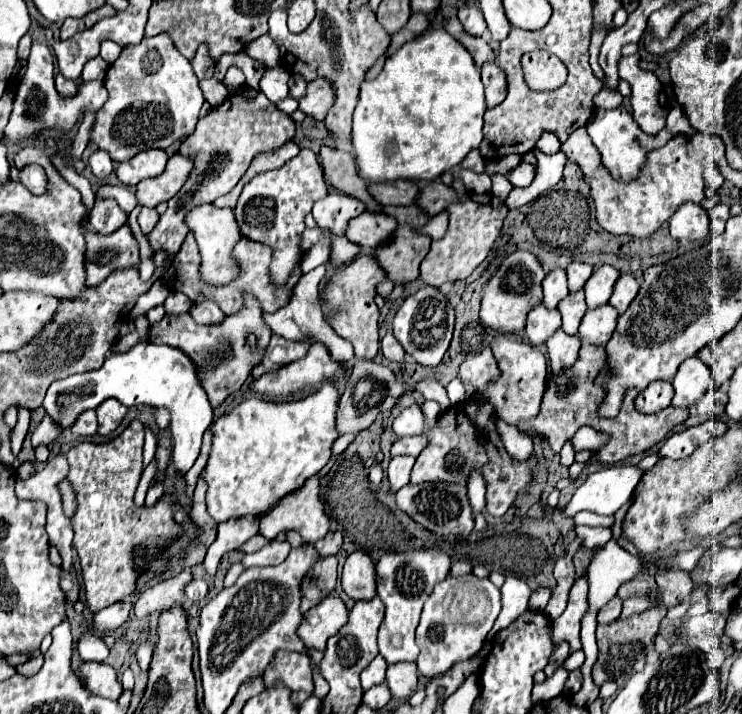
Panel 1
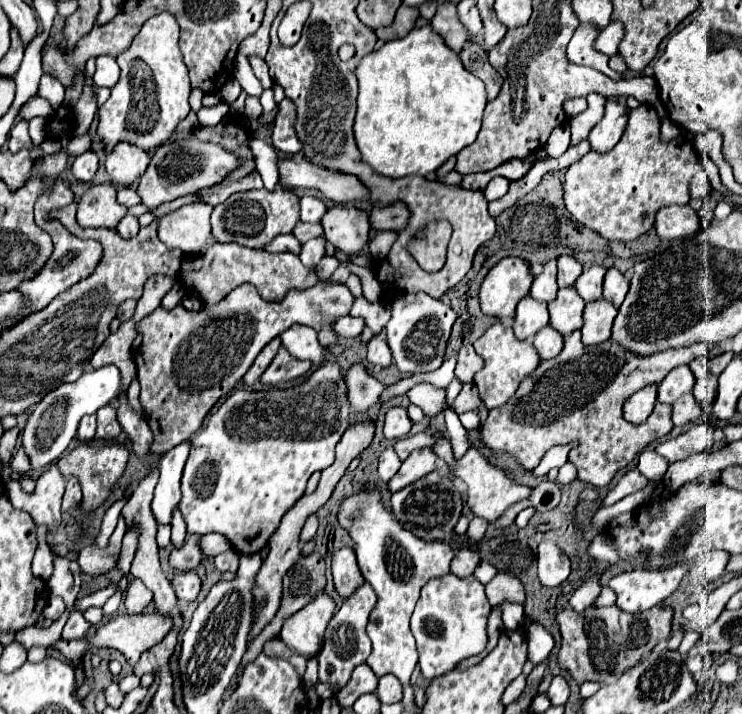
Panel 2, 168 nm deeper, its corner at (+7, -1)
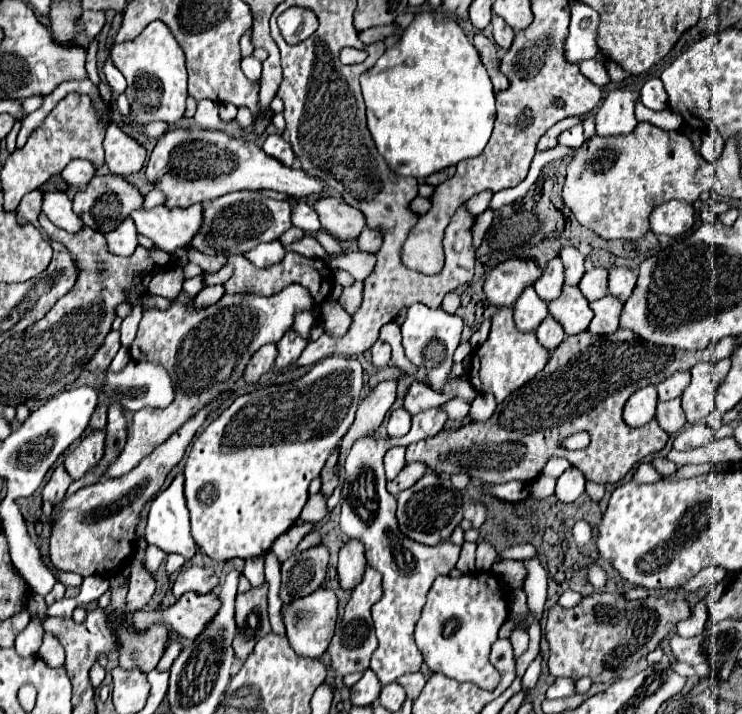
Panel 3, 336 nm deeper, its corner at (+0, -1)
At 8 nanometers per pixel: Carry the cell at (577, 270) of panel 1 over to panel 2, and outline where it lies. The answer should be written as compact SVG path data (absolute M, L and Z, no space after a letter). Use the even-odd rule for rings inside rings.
M563 255L557 259L557 267L559 267L559 273L557 273L557 283L559 287L573 287L577 277L581 275L583 267L579 265L579 261L575 261L573 257L569 255Z

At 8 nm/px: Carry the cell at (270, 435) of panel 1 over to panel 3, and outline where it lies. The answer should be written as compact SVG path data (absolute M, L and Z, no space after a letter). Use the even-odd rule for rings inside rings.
M326 357L320 363L316 363L304 377L284 383L284 385L272 385L248 395L240 395L234 399L234 403L222 411L202 433L200 437L194 441L192 451L186 459L186 467L184 467L184 497L186 497L186 507L190 511L190 533L194 537L194 541L198 543L198 547L210 557L210 559L218 559L218 561L228 561L228 559L244 559L250 555L266 555L270 545L274 543L276 537L280 537L284 531L288 531L296 519L300 517L300 511L308 499L308 485L312 479L316 479L326 463L326 459L330 457L330 453L334 451L334 447L338 445L338 441L346 435L346 431L350 429L352 421L354 421L354 413L356 407L360 403L360 391L362 391L362 367L356 359L352 357Z

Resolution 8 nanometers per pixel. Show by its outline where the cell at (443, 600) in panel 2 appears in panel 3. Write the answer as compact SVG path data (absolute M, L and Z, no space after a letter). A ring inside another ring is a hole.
M470 573L462 577L438 577L428 593L428 601L424 605L422 617L416 623L414 639L418 649L424 655L424 663L430 667L430 671L444 673L450 679L456 681L472 681L482 689L494 689L500 681L498 671L490 665L490 645L498 639L498 629L508 619L508 593L502 587L502 581L494 573Z

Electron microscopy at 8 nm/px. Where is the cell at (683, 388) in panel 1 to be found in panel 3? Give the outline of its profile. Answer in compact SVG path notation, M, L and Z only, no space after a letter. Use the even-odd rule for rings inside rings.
M678 371L676 375L670 375L658 385L658 401L670 401L674 397L680 397L688 383L690 383L688 371Z

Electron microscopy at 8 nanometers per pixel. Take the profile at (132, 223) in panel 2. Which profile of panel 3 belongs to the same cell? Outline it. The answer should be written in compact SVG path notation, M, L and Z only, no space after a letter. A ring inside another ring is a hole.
M130 217L124 219L124 223L120 223L114 231L106 235L106 245L112 255L120 255L120 257L130 257L136 251L138 233Z

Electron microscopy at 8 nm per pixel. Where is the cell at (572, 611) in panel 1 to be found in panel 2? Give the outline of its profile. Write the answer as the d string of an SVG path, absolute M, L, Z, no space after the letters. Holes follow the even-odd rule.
M531 623L525 629L525 633L527 633L527 645L529 645L529 661L539 665L549 657L551 649L555 647L555 639L541 623Z

